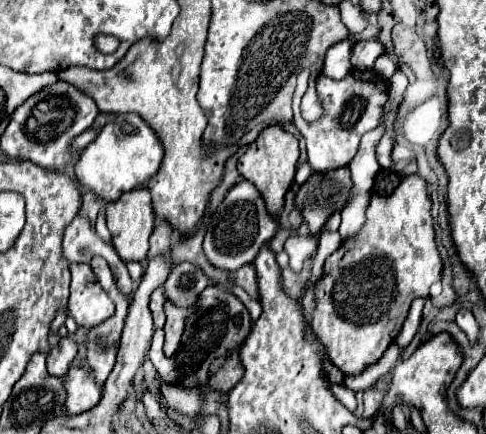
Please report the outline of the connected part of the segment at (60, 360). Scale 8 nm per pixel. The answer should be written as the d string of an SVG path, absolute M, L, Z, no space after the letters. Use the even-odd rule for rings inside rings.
M61 337L59 345L51 347L51 351L47 353L49 373L57 375L57 377L65 377L75 355L77 355L77 343L71 337Z

